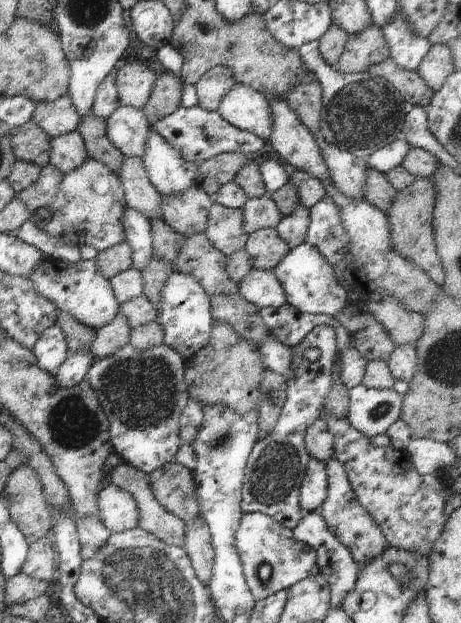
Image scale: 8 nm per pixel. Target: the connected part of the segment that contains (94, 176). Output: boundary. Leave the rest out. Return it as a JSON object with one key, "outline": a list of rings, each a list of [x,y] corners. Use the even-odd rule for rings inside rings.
{"outline":[[[88,158],[79,168],[64,175],[56,201],[47,208],[38,208],[30,215],[30,220],[49,236],[61,236],[65,244],[71,246],[90,246],[98,252],[126,242],[123,215],[127,208],[122,182],[107,166]]]}

